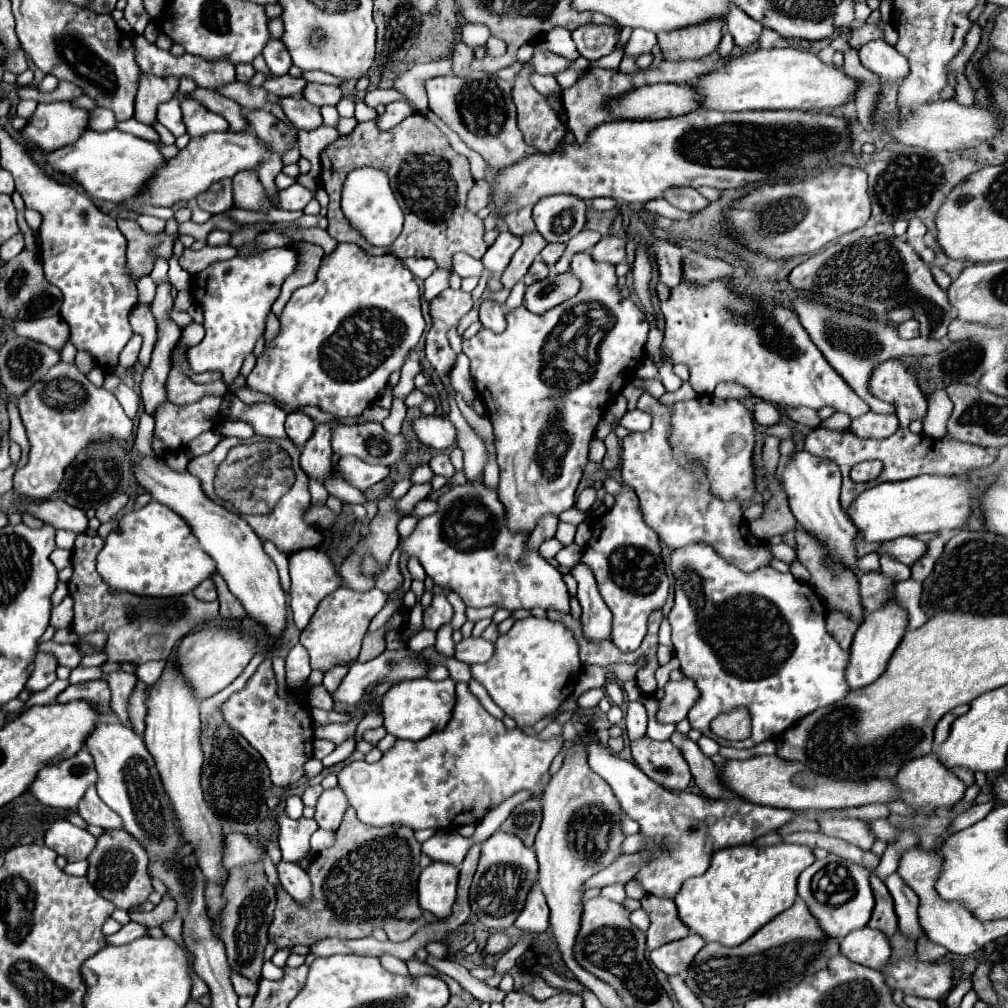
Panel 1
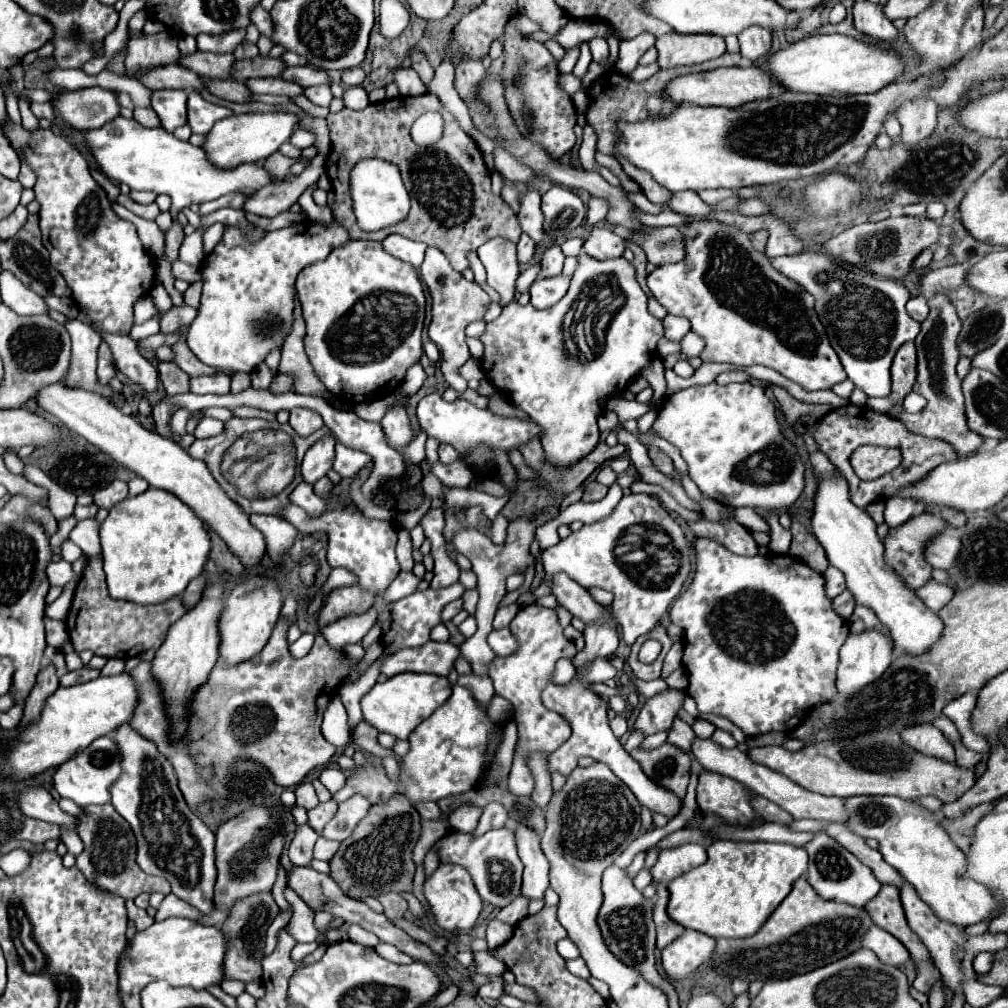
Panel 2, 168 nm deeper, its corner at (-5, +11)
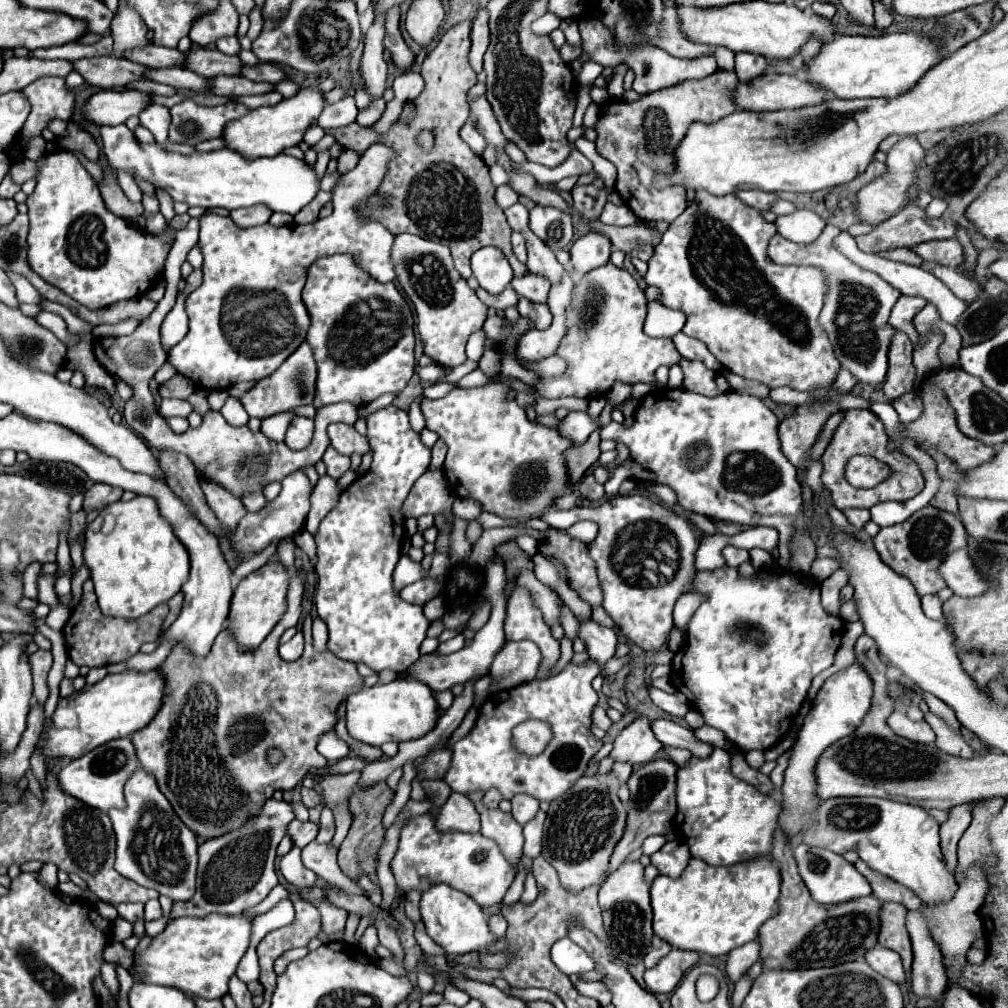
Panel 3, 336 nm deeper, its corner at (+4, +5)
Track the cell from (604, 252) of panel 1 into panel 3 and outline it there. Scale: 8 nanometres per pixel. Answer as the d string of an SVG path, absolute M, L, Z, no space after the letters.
M588 233L574 241L570 249L570 263L576 273L586 275L588 271L606 265L610 259L610 241L600 233Z

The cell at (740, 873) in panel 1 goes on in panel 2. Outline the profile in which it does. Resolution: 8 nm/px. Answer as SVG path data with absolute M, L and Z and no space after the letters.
M715 841L707 849L707 863L673 879L667 889L671 893L667 913L679 925L701 931L715 939L719 937L751 937L777 909L777 905L791 893L793 883L807 871L807 851L789 843L765 843L765 841Z

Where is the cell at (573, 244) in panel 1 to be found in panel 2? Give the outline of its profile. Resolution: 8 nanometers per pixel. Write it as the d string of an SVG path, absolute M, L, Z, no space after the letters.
M569 237L569 239L561 245L561 249L563 249L565 255L573 255L573 257L577 257L577 255L581 253L583 241L585 241L583 237Z

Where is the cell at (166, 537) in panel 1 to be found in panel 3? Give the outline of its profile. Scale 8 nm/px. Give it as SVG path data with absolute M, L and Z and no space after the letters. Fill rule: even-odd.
M138 495L132 501L116 501L108 505L86 529L84 539L84 563L90 569L90 579L94 581L94 589L98 595L98 603L104 615L108 617L122 617L122 619L138 619L152 611L156 605L166 603L174 597L180 587L188 579L188 553L184 545L176 539L170 523L162 519L158 505L152 497ZM106 519L114 519L114 525L106 527Z

